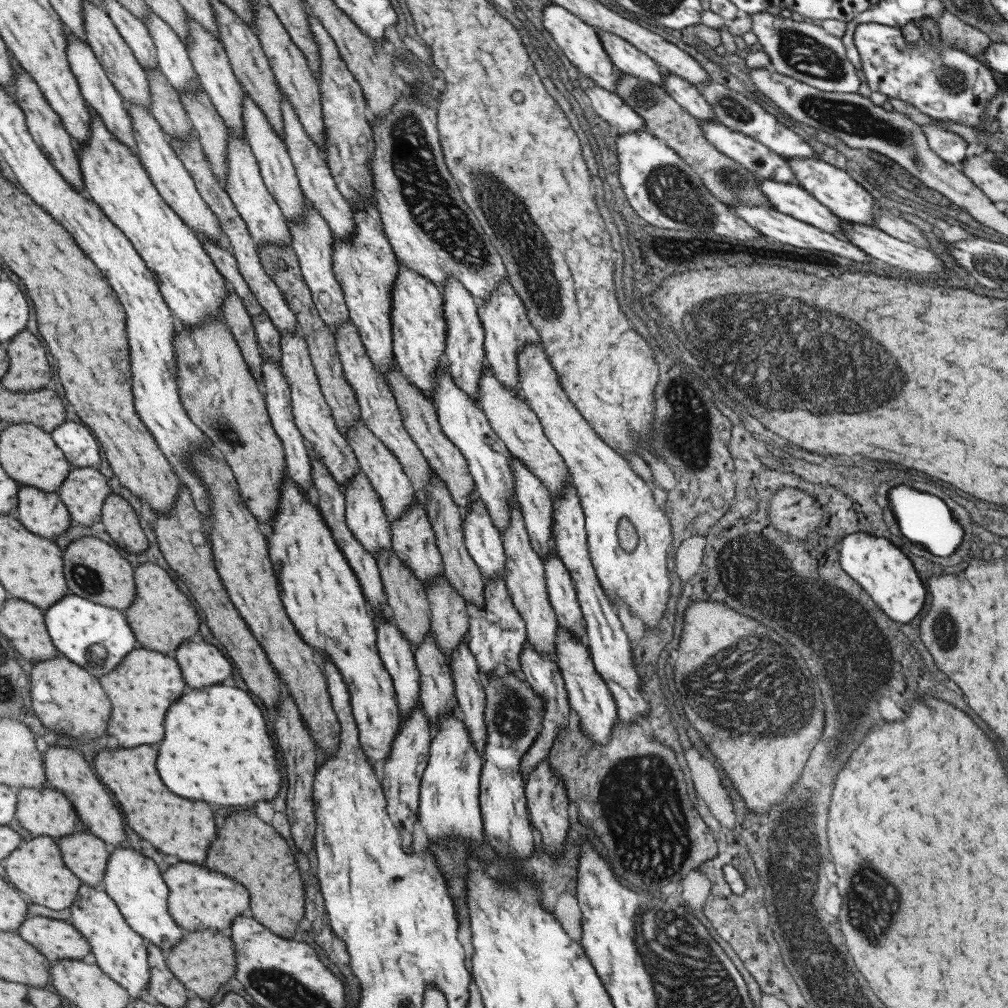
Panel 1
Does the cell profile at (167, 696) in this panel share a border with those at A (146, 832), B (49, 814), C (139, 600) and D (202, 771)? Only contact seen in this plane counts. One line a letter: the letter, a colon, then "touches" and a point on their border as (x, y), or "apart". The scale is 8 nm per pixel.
A: touches (133, 747)
B: apart
C: touches (153, 651)
D: touches (166, 712)

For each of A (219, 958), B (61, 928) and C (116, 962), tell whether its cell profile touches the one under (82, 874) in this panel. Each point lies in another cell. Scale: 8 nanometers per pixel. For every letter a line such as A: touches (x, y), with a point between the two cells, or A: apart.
A: apart
B: apart
C: touches (89, 885)

